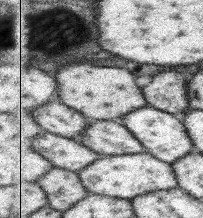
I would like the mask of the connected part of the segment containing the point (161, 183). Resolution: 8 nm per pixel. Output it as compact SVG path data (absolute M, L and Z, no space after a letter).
M148 151L128 155L102 155L100 159L94 161L94 164L80 171L79 175L84 188L90 194L118 197L129 201L150 191L165 191L179 186L172 164L161 161Z

